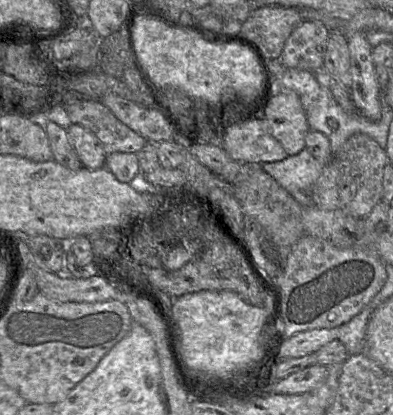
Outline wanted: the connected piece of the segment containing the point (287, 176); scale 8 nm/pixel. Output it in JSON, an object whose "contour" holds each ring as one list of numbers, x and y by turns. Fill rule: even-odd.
{"contour":[[306,148,284,160,261,165,302,207,316,207,311,190,324,166]]}

